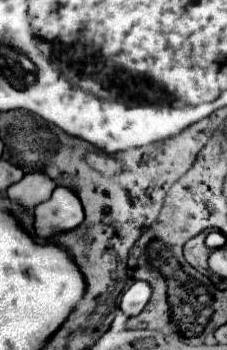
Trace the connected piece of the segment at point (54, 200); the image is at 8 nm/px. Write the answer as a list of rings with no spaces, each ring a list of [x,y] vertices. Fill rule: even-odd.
[[[57,187],[53,195],[35,207],[35,229],[41,237],[51,237],[55,231],[69,231],[85,217],[83,203],[69,187]]]

